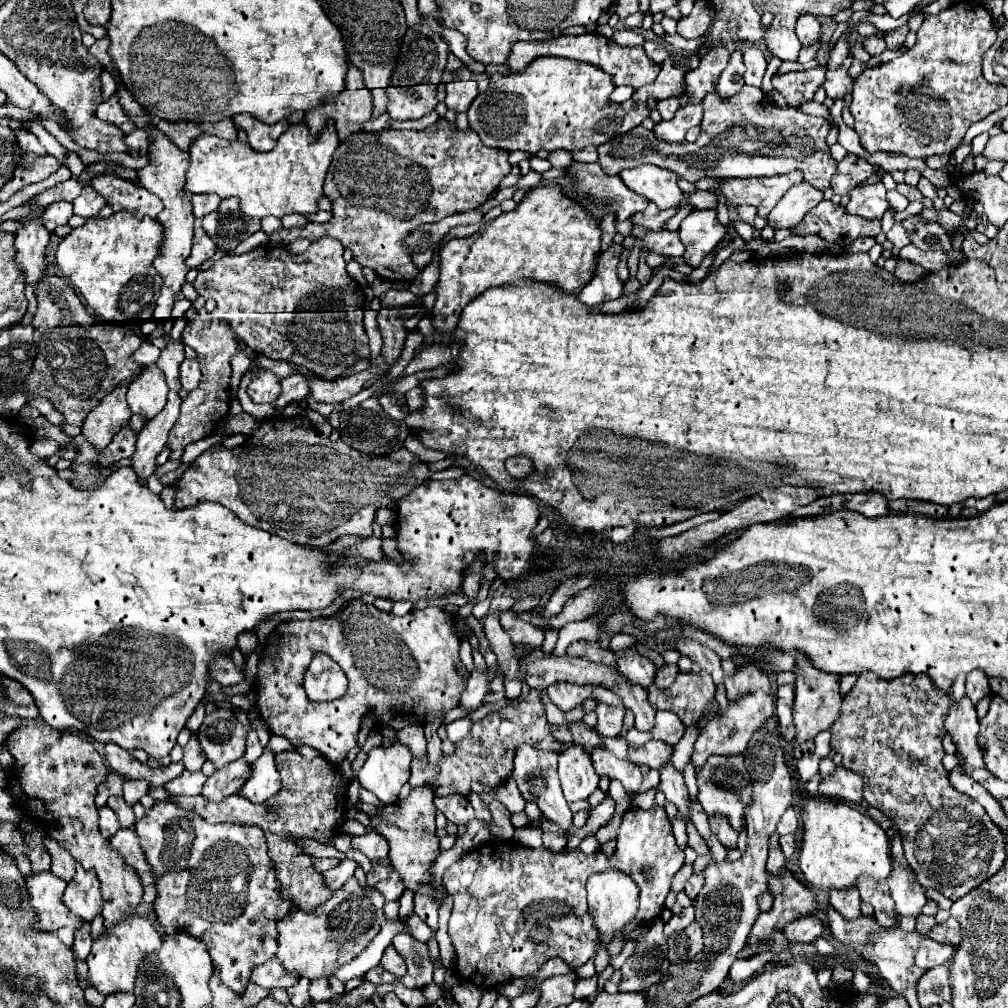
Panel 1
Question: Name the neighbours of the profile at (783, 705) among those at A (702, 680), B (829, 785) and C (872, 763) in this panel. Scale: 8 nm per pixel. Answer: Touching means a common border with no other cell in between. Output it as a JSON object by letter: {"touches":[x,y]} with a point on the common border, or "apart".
{"A":"apart","B":"apart","C":"apart"}

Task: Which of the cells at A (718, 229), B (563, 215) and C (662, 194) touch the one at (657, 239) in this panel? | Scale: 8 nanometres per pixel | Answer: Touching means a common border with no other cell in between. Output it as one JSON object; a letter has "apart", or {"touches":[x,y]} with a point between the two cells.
{"A":{"touches":[681,242]},"B":"apart","C":"apart"}

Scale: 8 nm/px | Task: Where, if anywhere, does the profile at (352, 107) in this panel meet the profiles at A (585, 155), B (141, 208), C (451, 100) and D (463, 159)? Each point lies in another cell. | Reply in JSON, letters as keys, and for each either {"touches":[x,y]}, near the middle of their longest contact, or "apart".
{"A":"apart","B":"apart","C":"apart","D":{"touches":[350,135]}}

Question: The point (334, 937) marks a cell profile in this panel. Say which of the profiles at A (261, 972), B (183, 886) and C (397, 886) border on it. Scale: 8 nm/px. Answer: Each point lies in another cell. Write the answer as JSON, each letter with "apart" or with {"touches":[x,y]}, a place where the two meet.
{"A":{"touches":[281,964]},"B":{"touches":[277,935]},"C":{"touches":[380,893]}}

